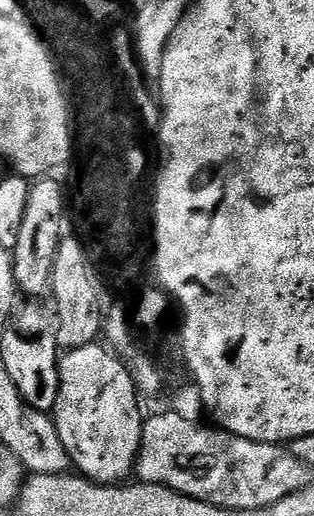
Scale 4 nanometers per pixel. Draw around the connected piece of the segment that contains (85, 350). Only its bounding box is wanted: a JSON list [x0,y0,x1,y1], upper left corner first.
[54,343,144,485]

